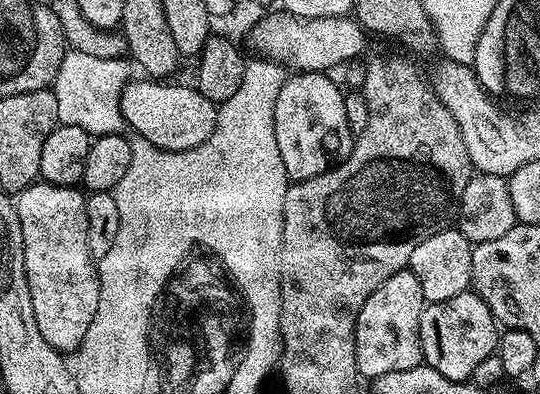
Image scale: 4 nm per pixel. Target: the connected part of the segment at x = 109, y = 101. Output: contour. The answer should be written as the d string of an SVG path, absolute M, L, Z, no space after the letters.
M67 49L52 83L61 125L84 128L91 136L123 133L124 121L118 107L122 88L128 81L127 59L123 58L101 58L86 50Z

